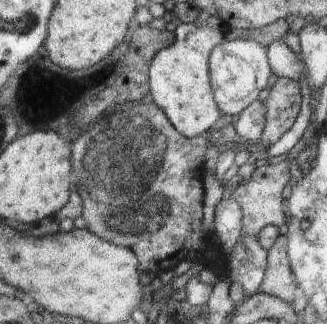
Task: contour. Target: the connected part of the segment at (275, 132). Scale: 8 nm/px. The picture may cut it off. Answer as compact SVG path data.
M278 77L275 85L269 89L269 96L264 102L266 123L259 140L263 146L270 147L275 144L293 126L301 102L300 82Z

